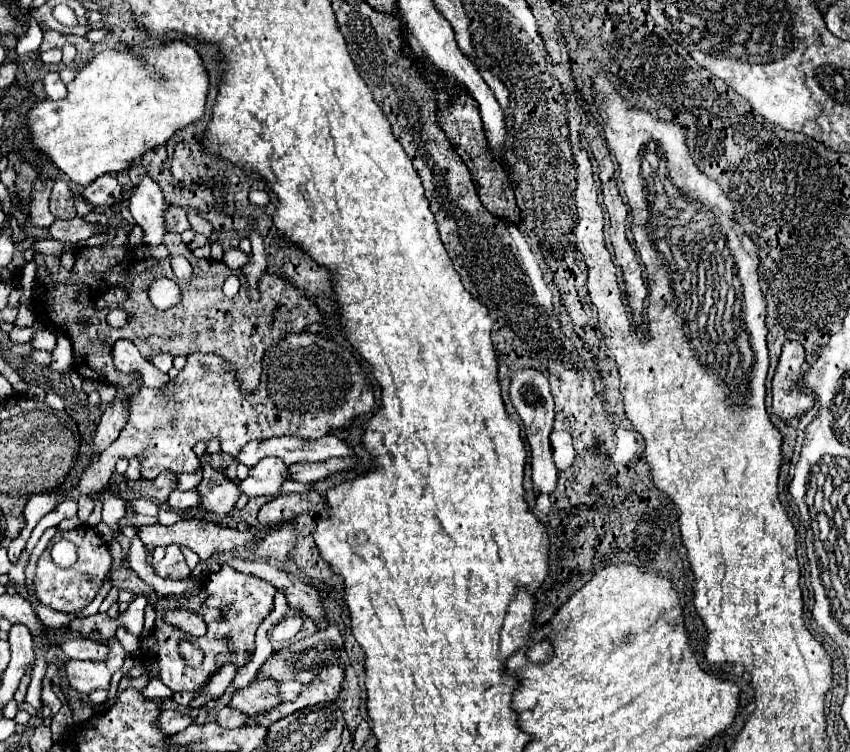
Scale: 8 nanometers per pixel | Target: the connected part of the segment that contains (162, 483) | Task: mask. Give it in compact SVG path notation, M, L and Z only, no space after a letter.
M161 472L161 476L157 476L155 480L145 480L145 478L135 480L135 482L129 480L127 486L141 498L149 498L155 504L163 504L167 502L169 494L175 490L177 476L173 472Z

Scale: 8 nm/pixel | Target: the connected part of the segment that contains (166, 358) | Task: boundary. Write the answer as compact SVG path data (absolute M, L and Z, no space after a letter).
M157 354L157 356L151 358L151 364L167 374L173 368L173 358L169 354Z

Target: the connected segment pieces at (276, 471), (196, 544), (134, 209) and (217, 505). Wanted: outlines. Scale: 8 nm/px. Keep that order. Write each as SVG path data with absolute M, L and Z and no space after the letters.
M265 458L253 466L245 480L239 482L243 496L277 496L287 474L287 466L279 458Z
M179 520L173 526L141 526L139 528L139 538L143 540L143 544L153 544L153 546L169 546L169 544L179 544L179 546L187 546L193 552L199 554L201 562L205 562L211 554L215 552L235 552L247 544L251 544L257 536L247 530L247 532L239 532L237 528L225 528L225 526L215 526L203 520Z
M141 178L139 184L133 188L133 194L129 198L129 210L135 218L135 222L145 230L143 242L149 248L155 248L163 242L165 236L165 200L159 186L149 178Z
M203 466L203 478L197 492L201 494L201 510L215 516L227 516L239 498L237 484L229 482L223 474L211 470L209 466Z

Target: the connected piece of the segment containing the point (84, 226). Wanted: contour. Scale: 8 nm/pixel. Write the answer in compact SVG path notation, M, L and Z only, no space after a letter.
M75 216L73 220L55 220L53 226L49 226L49 236L63 244L81 244L93 236L95 228L99 228L99 224L89 224L85 218Z

